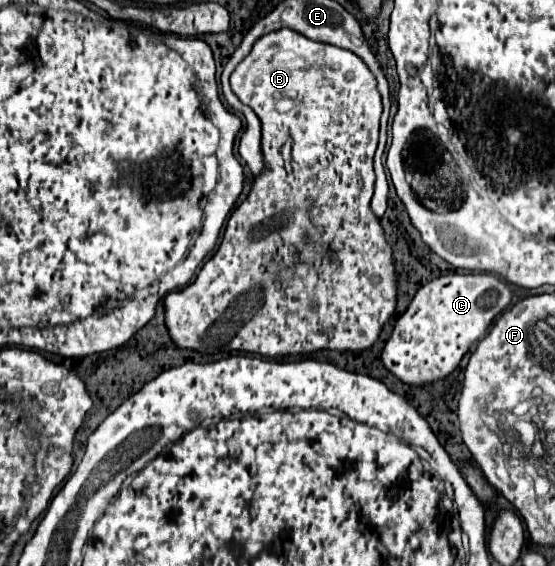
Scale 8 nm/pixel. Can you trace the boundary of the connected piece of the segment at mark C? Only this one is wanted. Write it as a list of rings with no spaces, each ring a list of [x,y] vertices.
[[[495,274],[439,276],[421,286],[405,314],[399,316],[381,352],[381,362],[393,376],[409,386],[421,388],[445,380],[457,370],[469,348],[485,336],[495,316],[501,314],[509,302],[509,286]]]

